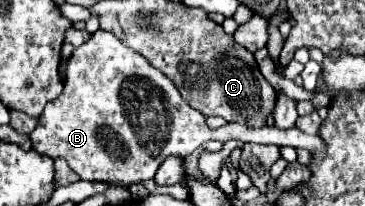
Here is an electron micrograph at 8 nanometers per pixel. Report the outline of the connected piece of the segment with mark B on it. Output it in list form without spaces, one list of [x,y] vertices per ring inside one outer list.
[[[99,29],[93,33],[93,37],[77,47],[73,51],[73,57],[69,59],[67,65],[67,79],[65,79],[65,89],[63,93],[47,103],[39,117],[37,129],[29,135],[33,149],[39,153],[45,153],[51,159],[63,157],[69,167],[83,179],[83,181],[101,181],[109,185],[121,185],[129,187],[135,183],[143,183],[155,177],[159,165],[167,157],[187,157],[191,155],[197,147],[201,147],[205,141],[215,139],[221,143],[227,143],[231,139],[237,141],[251,141],[251,143],[273,143],[277,147],[289,145],[289,147],[303,147],[307,151],[323,149],[323,143],[317,135],[307,135],[301,133],[297,127],[291,129],[279,129],[279,127],[247,127],[239,123],[227,123],[223,129],[209,129],[205,123],[205,117],[189,107],[185,99],[181,99],[177,87],[161,73],[157,71],[151,63],[145,61],[137,51],[129,49],[113,33],[107,33]]]

